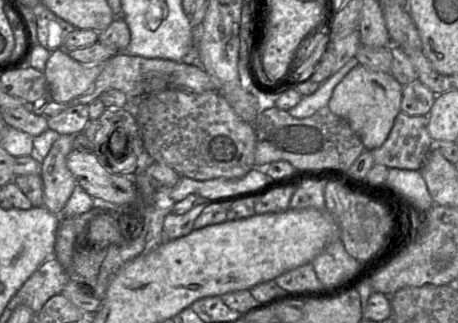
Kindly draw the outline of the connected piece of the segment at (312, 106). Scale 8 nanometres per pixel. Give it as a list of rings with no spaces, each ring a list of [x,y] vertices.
[[[353,57],[338,72],[320,84],[315,93],[302,97],[301,101],[287,112],[296,119],[304,119],[312,116],[319,109],[328,106],[334,88],[357,65],[359,65],[359,62]]]

